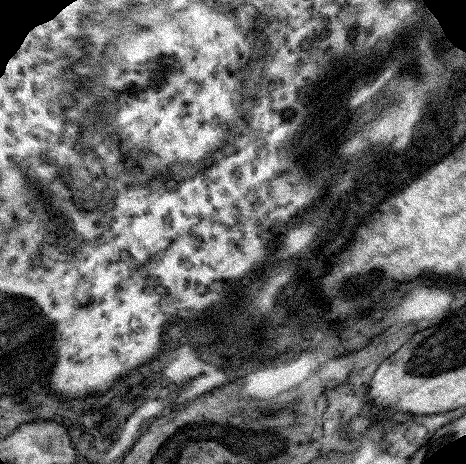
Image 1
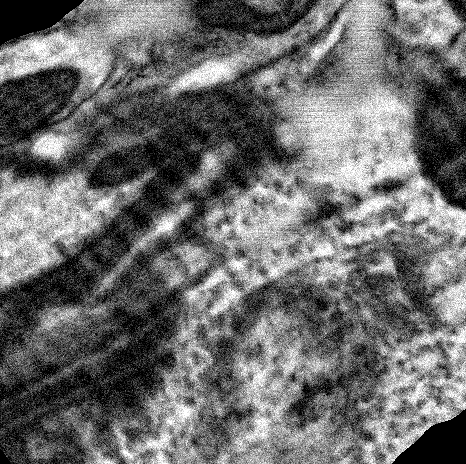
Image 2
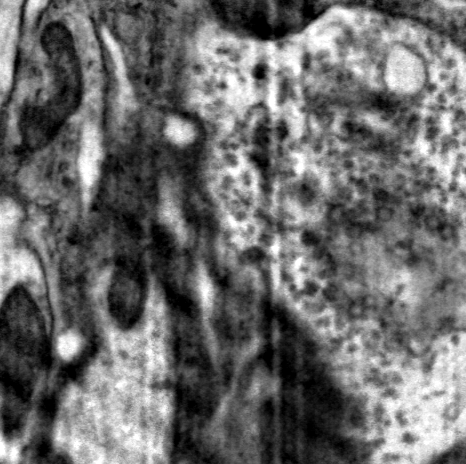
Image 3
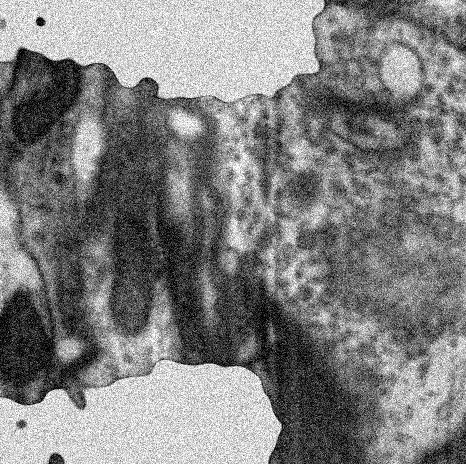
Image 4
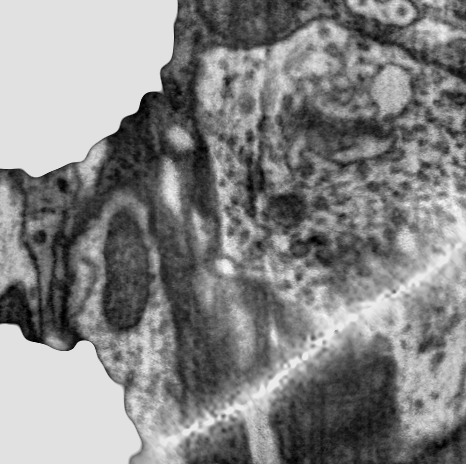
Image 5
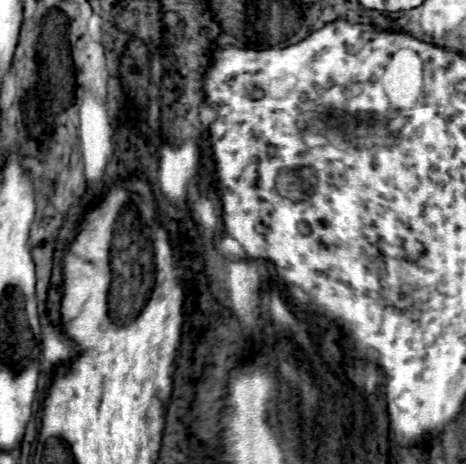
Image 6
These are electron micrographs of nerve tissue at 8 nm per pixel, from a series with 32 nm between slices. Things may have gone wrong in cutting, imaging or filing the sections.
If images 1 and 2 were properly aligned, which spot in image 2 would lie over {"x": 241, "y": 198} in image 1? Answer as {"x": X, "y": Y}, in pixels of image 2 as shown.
{"x": 215, "y": 265}

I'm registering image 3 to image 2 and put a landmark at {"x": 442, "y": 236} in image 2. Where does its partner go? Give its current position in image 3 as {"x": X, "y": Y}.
{"x": 331, "y": 49}

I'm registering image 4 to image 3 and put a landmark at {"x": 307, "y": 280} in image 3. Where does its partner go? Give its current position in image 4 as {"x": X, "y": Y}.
{"x": 301, "y": 286}

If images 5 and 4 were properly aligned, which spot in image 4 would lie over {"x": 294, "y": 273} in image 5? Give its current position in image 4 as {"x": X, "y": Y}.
{"x": 296, "y": 270}

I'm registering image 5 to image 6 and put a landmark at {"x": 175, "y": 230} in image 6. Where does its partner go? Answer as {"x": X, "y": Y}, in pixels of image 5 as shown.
{"x": 171, "y": 240}

